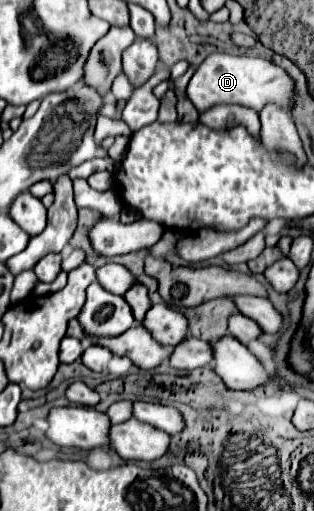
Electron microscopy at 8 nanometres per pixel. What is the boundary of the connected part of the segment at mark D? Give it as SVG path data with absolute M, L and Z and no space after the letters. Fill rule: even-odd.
M215 52L207 56L201 66L195 70L193 78L187 84L187 98L193 106L203 112L215 104L241 104L255 110L261 110L267 102L275 102L279 106L291 104L295 82L273 62L265 58L249 58L235 56L225 52Z

